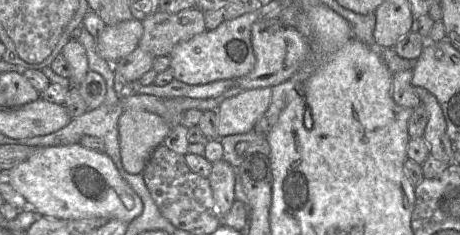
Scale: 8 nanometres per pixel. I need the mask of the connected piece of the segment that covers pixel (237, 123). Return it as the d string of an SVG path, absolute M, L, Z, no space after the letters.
M264 87L225 99L217 109L219 137L253 130L269 107L271 94L271 87Z

